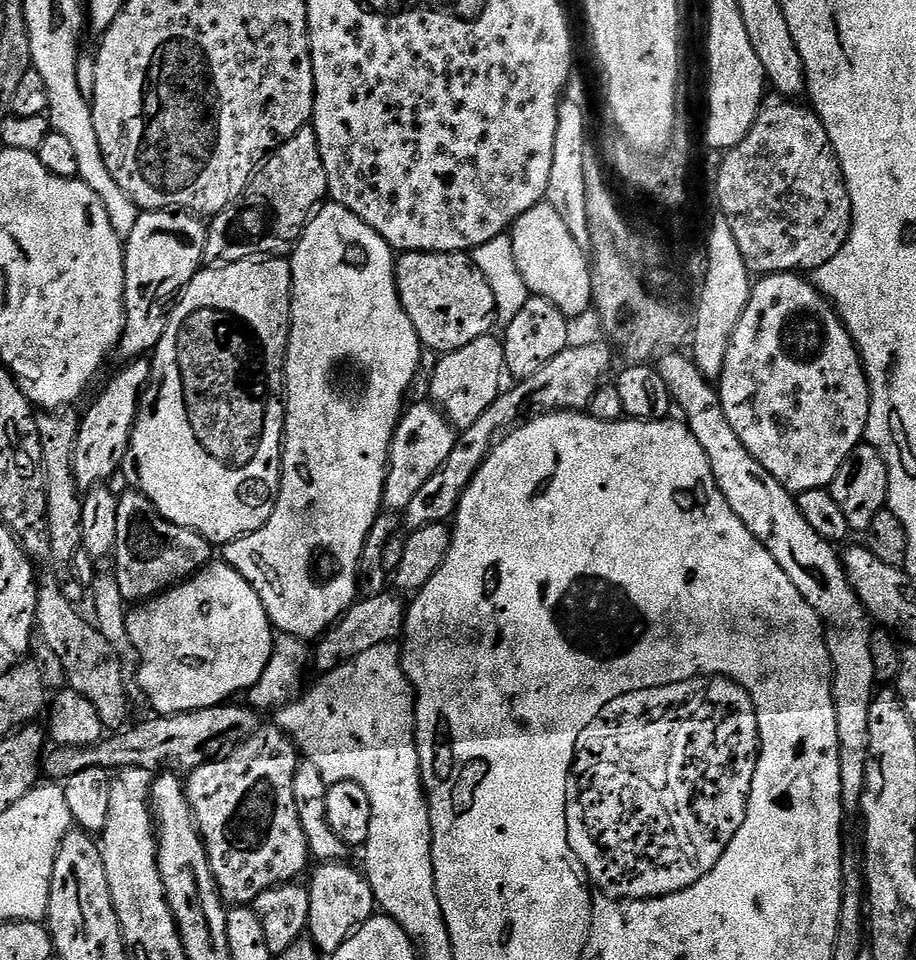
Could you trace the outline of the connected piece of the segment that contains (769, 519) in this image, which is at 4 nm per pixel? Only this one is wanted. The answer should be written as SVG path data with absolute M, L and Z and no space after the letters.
M680 350L665 351L659 360L662 382L666 382L670 390L673 405L684 411L683 423L688 425L694 438L698 438L698 446L702 446L714 474L714 482L718 490L722 490L726 502L730 502L730 510L742 518L746 530L750 530L750 534L754 534L754 538L758 538L761 546L772 555L774 562L786 570L786 578L798 586L798 594L814 606L828 627L826 635L828 653L832 659L832 697L834 714L838 718L842 802L845 813L859 813L870 754L870 706L872 697L878 691L874 657L870 654L873 621L850 586L841 553L829 540L822 538L822 534L814 531L806 518L802 518L796 496L787 492L757 462L754 454L742 446L742 438L734 434L734 426L730 426L730 418L726 418L726 410L722 410L720 393L713 381L707 380L702 370L698 370L691 355L684 353L683 356Z

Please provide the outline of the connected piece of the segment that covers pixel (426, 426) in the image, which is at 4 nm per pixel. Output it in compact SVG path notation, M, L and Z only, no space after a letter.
M431 402L416 404L407 409L400 417L400 425L392 439L392 449L388 451L388 473L384 483L385 509L397 514L403 513L410 506L414 494L422 490L422 485L446 462L450 450L454 450L457 429L449 424L444 413Z

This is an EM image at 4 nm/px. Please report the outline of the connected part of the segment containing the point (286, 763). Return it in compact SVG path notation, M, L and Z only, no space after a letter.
M271 727L257 728L249 740L243 740L220 759L191 769L184 785L184 793L188 795L192 817L196 819L196 828L208 851L220 895L232 906L251 905L258 894L277 888L279 884L299 881L300 875L309 871L308 843L298 818L298 806L294 802L294 778L301 757L283 728Z

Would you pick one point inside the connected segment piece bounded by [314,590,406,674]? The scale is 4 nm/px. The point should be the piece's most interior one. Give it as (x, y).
(374, 620)

